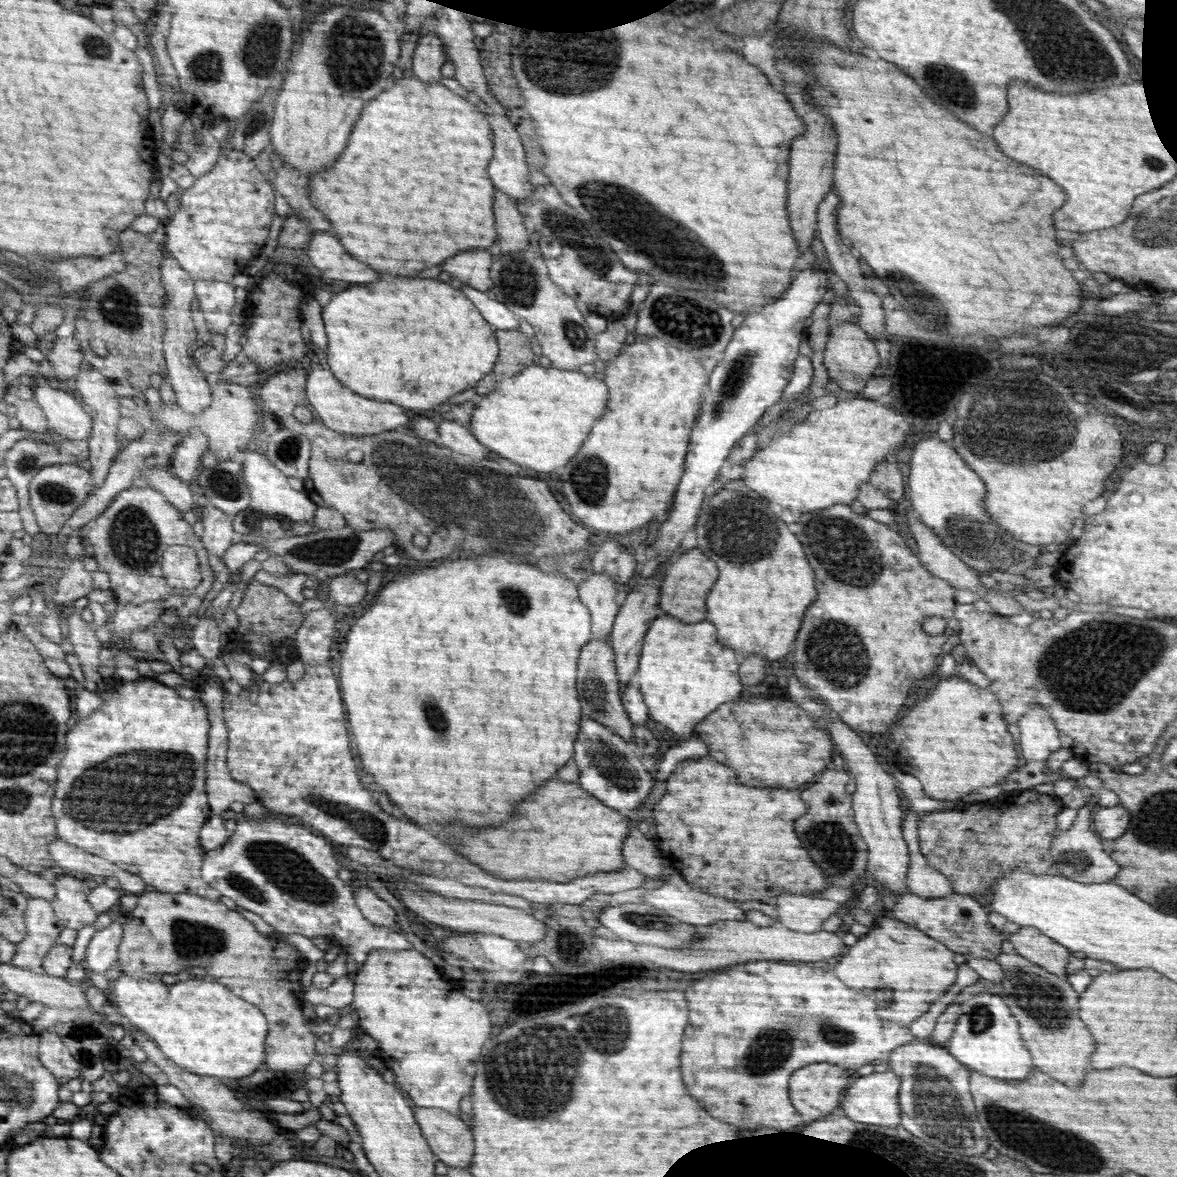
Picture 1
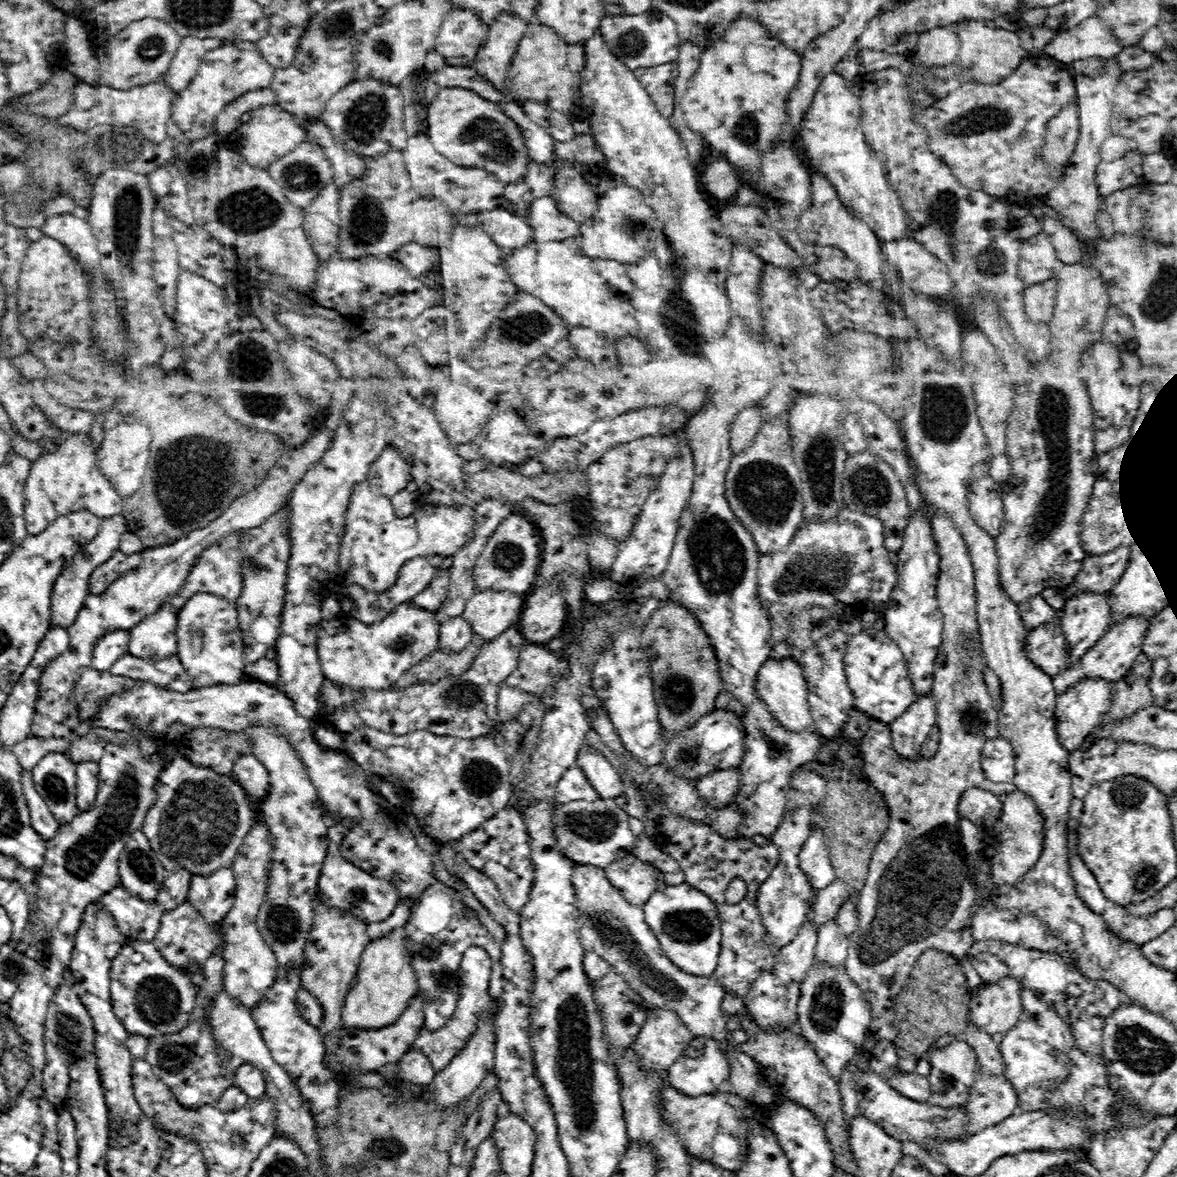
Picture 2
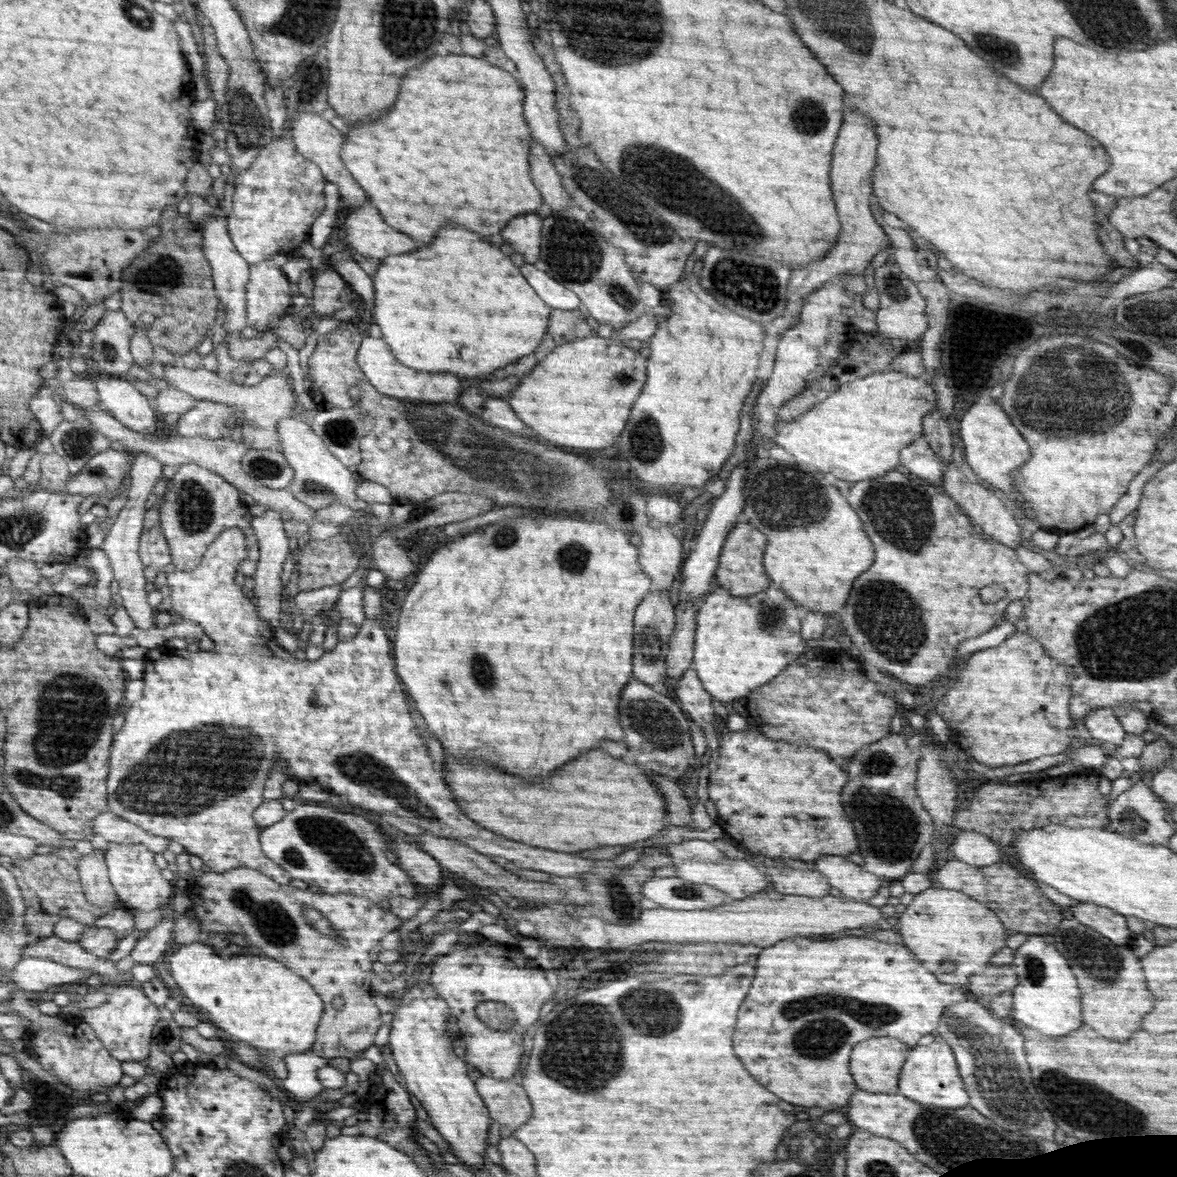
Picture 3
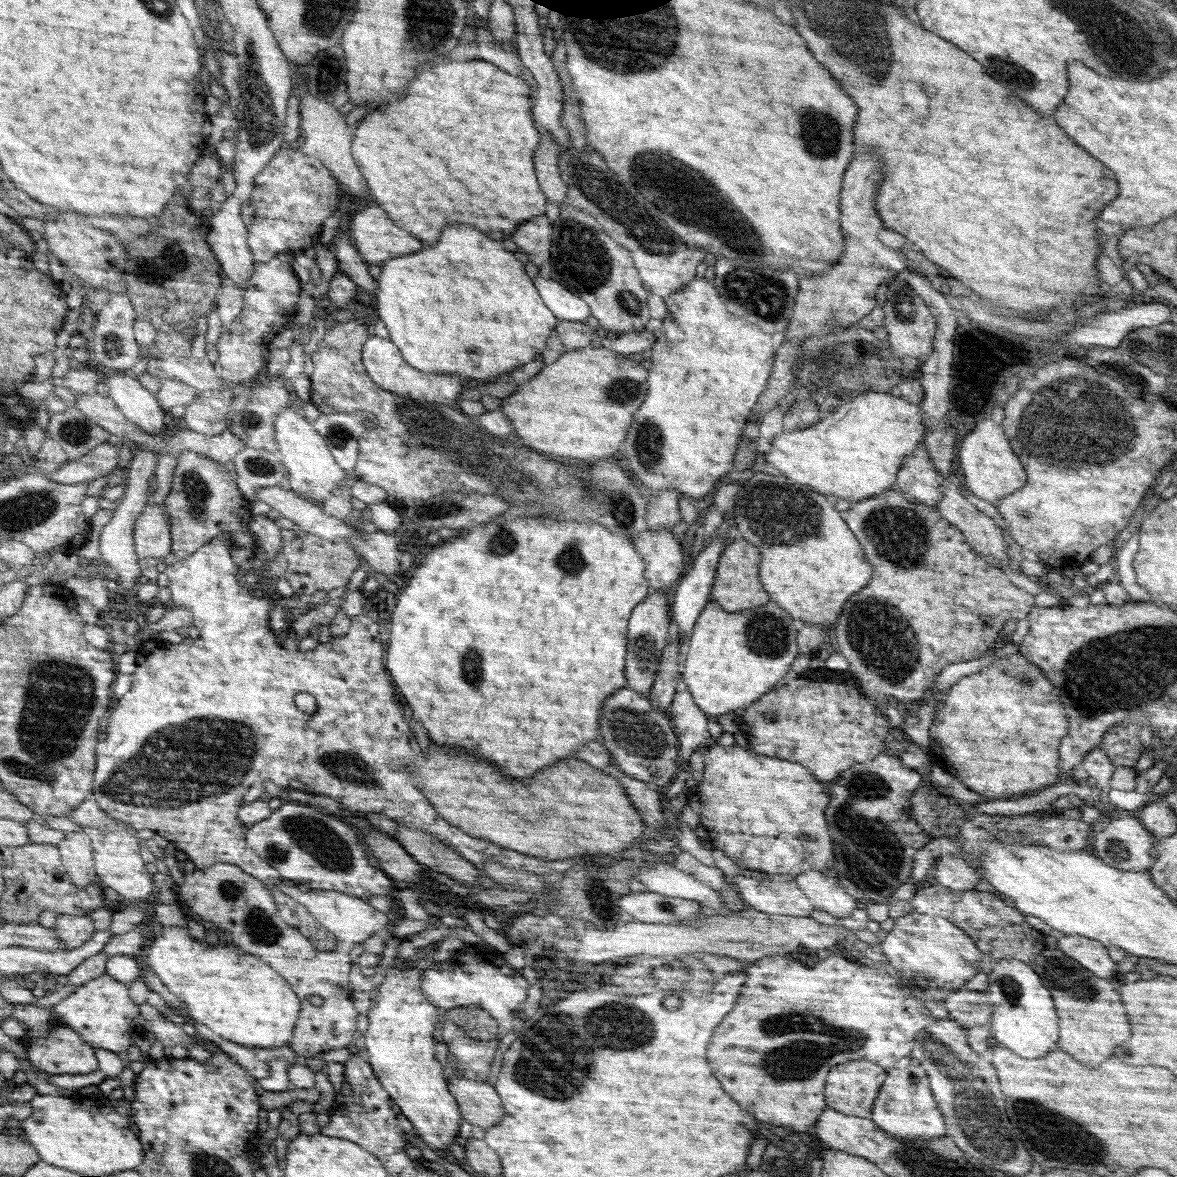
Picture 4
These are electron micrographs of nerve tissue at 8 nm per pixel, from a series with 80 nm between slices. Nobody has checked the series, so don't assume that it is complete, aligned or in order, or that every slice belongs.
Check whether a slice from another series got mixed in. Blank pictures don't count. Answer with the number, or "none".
2

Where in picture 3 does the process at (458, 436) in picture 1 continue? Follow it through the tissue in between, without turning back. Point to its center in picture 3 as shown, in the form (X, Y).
(498, 411)

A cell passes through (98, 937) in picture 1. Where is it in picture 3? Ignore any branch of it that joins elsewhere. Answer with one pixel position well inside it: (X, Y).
(153, 948)

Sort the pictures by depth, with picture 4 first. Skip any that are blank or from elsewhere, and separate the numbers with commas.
4, 3, 1

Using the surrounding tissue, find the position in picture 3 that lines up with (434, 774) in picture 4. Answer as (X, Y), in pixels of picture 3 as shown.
(444, 769)

